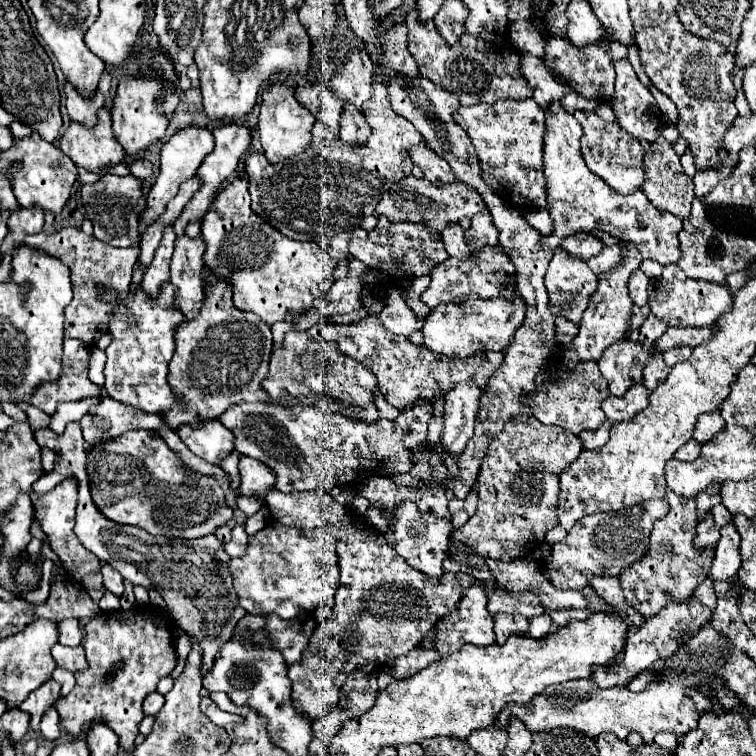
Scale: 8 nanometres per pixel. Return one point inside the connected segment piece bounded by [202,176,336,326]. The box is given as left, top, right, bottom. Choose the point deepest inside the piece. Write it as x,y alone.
271,275

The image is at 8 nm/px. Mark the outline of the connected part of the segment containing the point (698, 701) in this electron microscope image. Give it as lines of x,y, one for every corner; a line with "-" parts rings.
688,688
686,692
688,692
688,698
692,698
692,702
696,704
696,710
698,710
700,714
706,714
706,712
712,710
712,702
710,702
710,698
706,698
700,690

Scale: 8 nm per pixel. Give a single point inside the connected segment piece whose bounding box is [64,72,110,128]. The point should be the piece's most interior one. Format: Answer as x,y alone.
84,110

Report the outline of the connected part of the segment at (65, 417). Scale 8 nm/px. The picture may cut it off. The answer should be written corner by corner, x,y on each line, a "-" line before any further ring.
88,398
88,402
66,402
66,404
60,404
60,410
56,410
56,414
52,416
52,430
56,434
62,434
64,426
68,422
78,422
88,412
88,406
92,406
92,402
96,402
96,400

